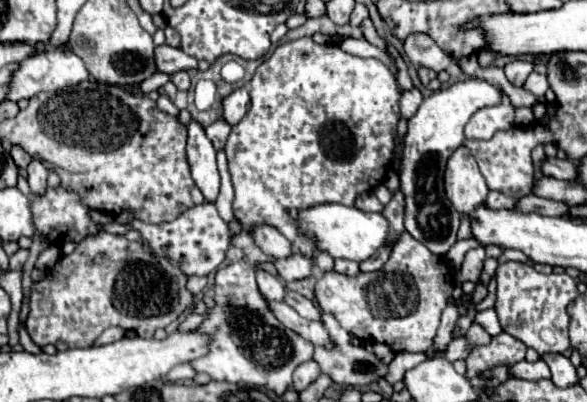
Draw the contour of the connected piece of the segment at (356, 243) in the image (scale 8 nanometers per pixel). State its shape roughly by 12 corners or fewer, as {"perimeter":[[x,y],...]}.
{"perimeter":[[353,206],[303,210],[299,228],[333,258],[389,248],[389,222]]}

